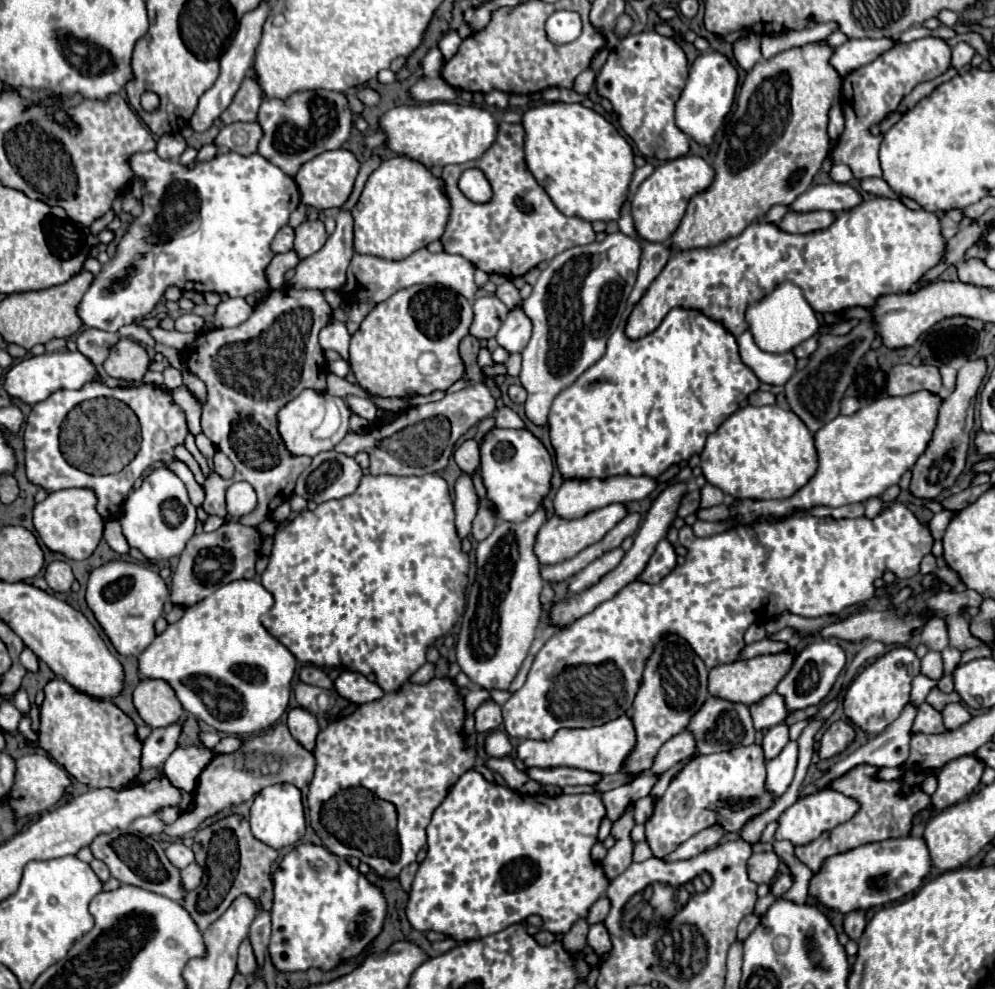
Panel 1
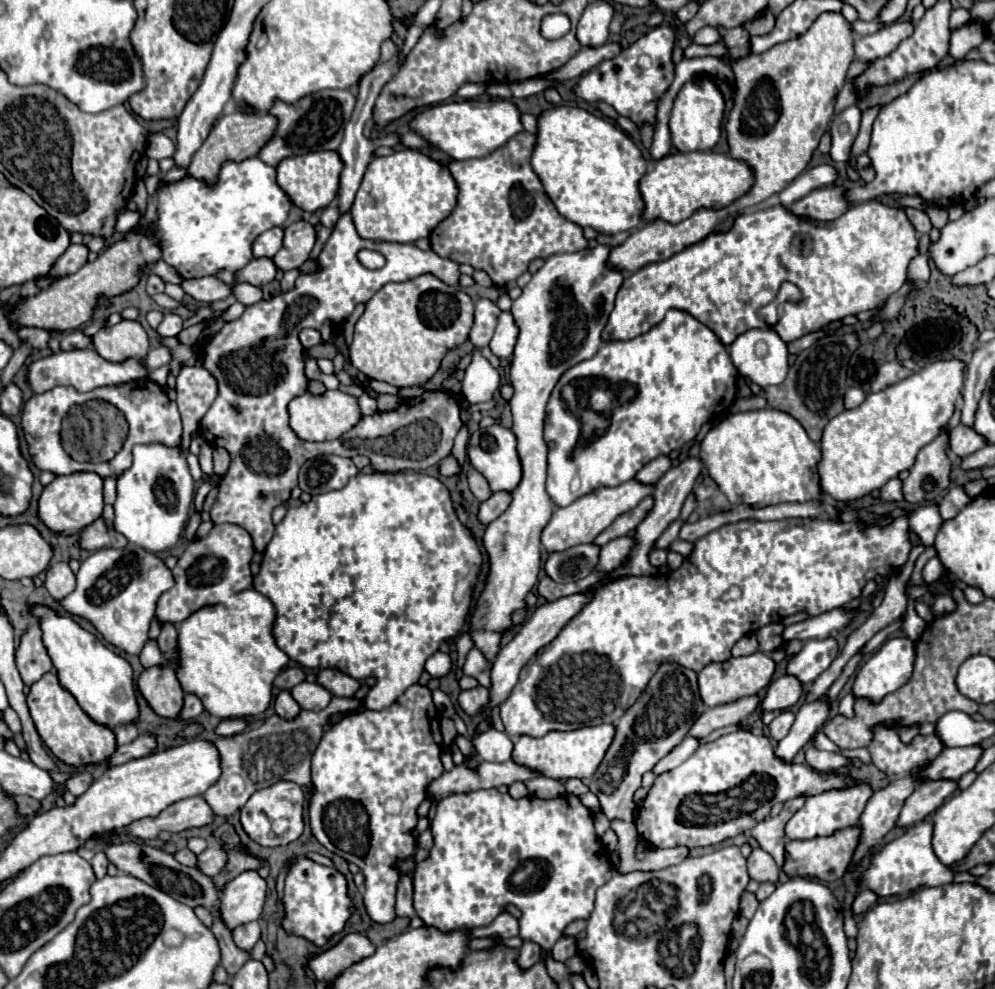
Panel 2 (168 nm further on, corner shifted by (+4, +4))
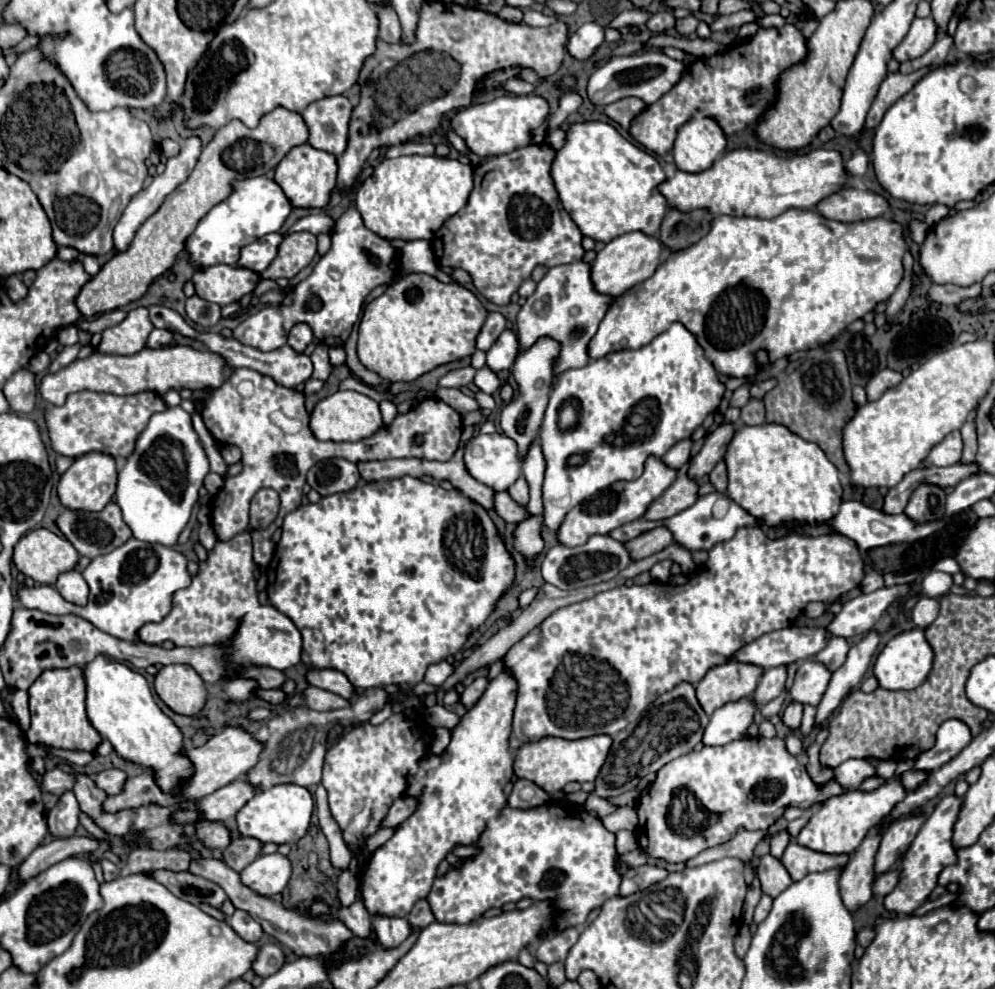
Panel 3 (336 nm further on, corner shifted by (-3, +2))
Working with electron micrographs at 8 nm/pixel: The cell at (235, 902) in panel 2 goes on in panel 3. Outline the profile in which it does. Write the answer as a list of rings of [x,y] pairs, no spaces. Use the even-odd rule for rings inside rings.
[[[273,853],[257,857],[241,871],[241,883],[261,897],[273,897],[281,893],[291,877],[289,859]]]

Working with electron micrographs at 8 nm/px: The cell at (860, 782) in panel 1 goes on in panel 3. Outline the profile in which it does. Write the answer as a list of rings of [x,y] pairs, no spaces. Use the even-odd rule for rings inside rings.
[[[791,841],[781,857],[781,863],[785,865],[785,869],[789,871],[793,881],[803,879],[809,873],[823,873],[823,871],[831,871],[831,869],[843,869],[849,861],[847,853],[841,855],[827,855],[827,853],[819,853],[819,851],[811,851],[807,847],[797,845],[795,841]]]

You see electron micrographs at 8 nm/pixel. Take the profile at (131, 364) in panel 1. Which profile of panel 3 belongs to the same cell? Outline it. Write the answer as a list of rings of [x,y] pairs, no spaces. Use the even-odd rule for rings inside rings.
[[[139,307],[129,311],[123,323],[105,329],[101,333],[101,341],[97,349],[109,355],[133,355],[145,349],[151,331],[153,325],[149,321],[149,313],[147,309]]]

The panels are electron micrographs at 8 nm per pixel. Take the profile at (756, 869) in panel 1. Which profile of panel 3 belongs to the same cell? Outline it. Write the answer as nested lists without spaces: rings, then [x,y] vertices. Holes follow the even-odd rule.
[[[765,855],[761,859],[757,859],[757,877],[761,881],[763,893],[777,897],[783,889],[787,889],[793,881],[787,873],[787,869],[783,867],[783,863],[779,859],[775,859],[773,855]]]

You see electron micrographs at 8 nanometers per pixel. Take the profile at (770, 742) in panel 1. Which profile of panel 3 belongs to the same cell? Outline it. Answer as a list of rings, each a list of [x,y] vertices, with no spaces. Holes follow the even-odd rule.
[[[789,703],[787,709],[783,711],[783,723],[791,729],[791,731],[797,731],[799,725],[801,725],[801,715],[803,715],[803,705],[801,703]]]

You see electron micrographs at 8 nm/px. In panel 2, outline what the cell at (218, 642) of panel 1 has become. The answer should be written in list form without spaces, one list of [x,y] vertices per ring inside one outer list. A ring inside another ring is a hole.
[[[246,589],[238,595],[232,595],[226,603],[214,607],[202,607],[194,615],[178,627],[178,643],[180,643],[180,665],[176,669],[182,689],[194,693],[202,699],[206,711],[220,719],[230,717],[254,717],[266,711],[272,699],[272,681],[290,661],[288,655],[276,645],[274,639],[274,621],[276,609],[268,597],[258,593],[256,589]]]

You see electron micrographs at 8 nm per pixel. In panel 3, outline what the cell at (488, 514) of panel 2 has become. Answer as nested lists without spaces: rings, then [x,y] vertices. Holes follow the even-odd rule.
[[[519,477],[509,489],[507,493],[511,495],[511,499],[519,505],[525,505],[529,501],[529,489],[527,489],[527,481],[523,481],[523,477]]]

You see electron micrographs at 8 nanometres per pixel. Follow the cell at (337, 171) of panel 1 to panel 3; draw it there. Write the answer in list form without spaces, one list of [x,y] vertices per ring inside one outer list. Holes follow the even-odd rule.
[[[311,145],[293,147],[277,165],[275,181],[281,185],[283,193],[293,207],[299,209],[323,209],[329,205],[331,193],[337,185],[337,159],[327,151],[313,149]]]

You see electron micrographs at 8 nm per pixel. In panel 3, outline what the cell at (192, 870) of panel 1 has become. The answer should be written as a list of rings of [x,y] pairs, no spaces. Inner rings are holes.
[[[241,837],[241,839],[233,839],[229,843],[227,849],[223,849],[223,863],[227,867],[231,867],[233,871],[241,871],[245,869],[251,861],[257,859],[261,849],[261,843],[251,839],[251,837]]]

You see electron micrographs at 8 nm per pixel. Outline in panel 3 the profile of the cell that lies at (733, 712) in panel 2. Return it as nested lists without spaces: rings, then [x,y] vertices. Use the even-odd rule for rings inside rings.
[[[775,667],[775,669],[767,669],[763,673],[763,677],[759,679],[759,687],[755,689],[751,701],[755,705],[755,723],[763,721],[761,709],[773,701],[775,697],[779,697],[779,693],[785,687],[785,679],[787,679],[787,669],[785,667]]]

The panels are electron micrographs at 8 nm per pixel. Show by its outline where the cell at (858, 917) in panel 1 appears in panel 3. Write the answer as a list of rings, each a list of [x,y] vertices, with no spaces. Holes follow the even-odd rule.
[[[889,871],[889,873],[879,875],[879,877],[875,879],[875,883],[873,883],[873,895],[875,895],[875,897],[885,897],[885,895],[889,895],[889,893],[895,889],[897,879],[899,879],[899,871]]]

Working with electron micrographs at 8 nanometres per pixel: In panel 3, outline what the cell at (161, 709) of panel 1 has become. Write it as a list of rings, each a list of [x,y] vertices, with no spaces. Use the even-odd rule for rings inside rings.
[[[165,665],[155,675],[155,693],[179,715],[195,715],[205,703],[205,683],[189,665]]]

